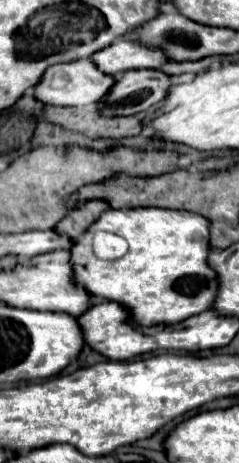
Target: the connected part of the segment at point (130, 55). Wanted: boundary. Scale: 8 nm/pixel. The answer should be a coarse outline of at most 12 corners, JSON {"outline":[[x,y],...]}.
{"outline":[[116,40],[90,56],[108,76],[160,70],[166,76],[202,72],[204,60],[176,64],[160,50]]}

